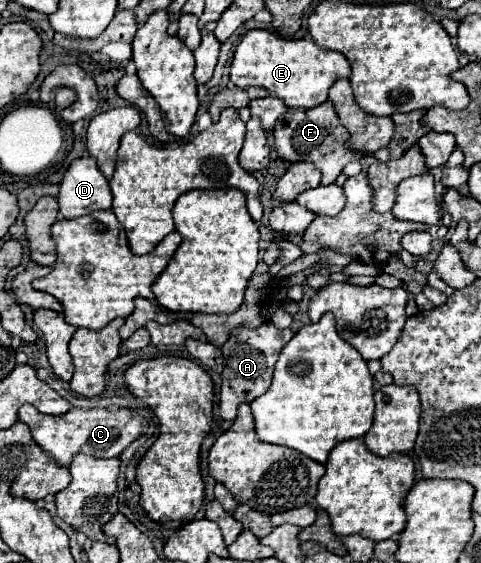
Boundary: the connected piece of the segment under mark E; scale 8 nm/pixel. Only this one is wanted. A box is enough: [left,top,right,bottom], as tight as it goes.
[231,30,351,108]

